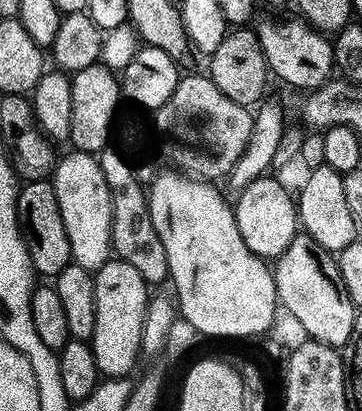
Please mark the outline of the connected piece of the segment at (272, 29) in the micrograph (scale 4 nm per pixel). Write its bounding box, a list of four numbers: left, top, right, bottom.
[256,17,335,92]

